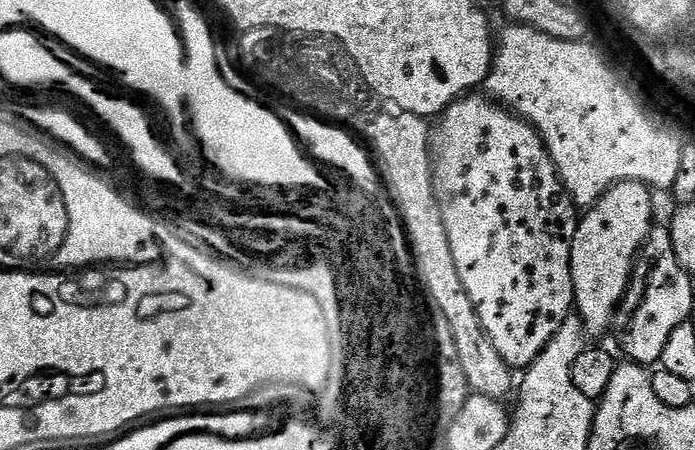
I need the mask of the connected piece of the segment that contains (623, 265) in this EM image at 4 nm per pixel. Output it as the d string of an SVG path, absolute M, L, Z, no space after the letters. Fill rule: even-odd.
M615 184L599 202L579 217L572 243L574 308L589 333L604 332L607 328L609 331L613 327L616 309L634 279L634 265L640 255L640 247L654 227L652 196L653 189L647 184Z

